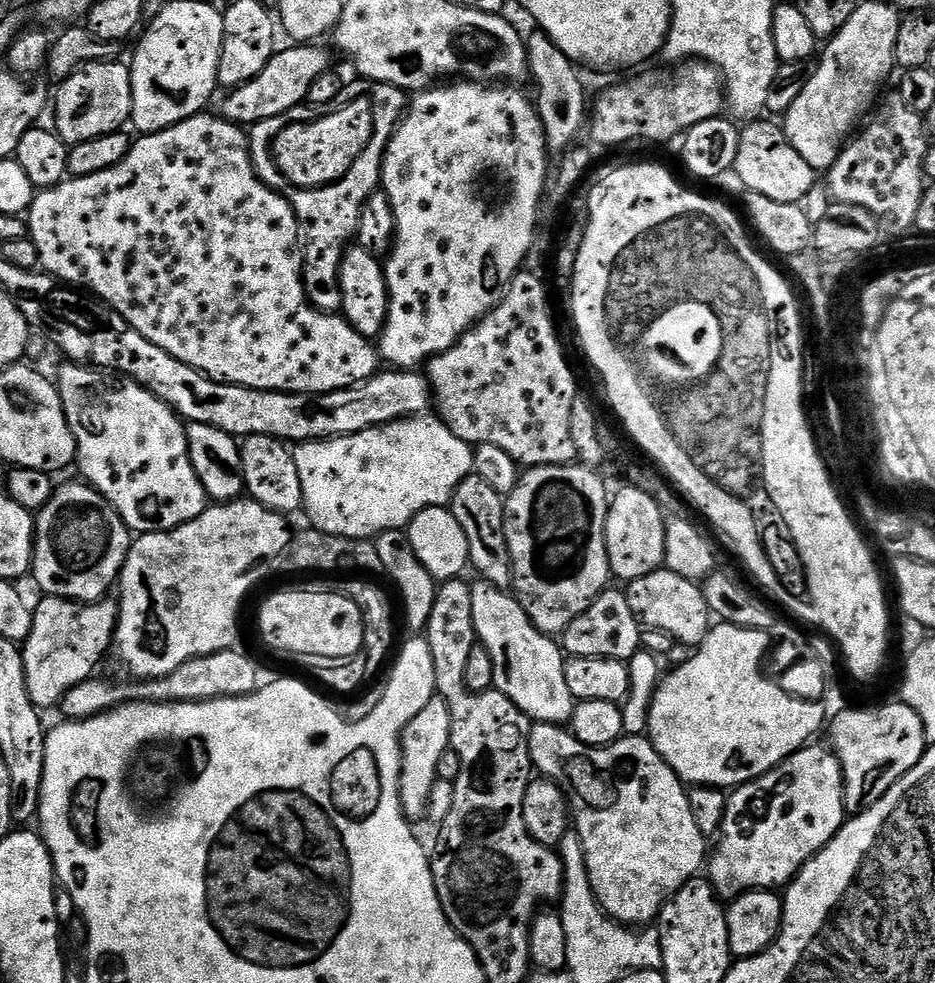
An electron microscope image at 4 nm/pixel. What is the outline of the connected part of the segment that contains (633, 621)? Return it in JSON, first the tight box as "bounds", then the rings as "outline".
{"bounds":[562,590,642,662],"outline":[[[605,590],[605,592],[564,631],[562,634],[562,647],[568,656],[577,656],[578,658],[610,658],[611,660],[623,660],[627,662],[632,659],[634,653],[641,651],[640,632],[642,633],[642,625],[640,620],[634,614],[627,595],[625,595],[623,591],[612,591],[613,590]]]}

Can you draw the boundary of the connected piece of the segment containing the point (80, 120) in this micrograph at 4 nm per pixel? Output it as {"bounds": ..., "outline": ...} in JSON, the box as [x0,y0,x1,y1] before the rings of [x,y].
{"bounds":[54,60,132,144],"outline":[[[101,60],[79,68],[54,92],[54,131],[65,144],[90,142],[90,138],[121,131],[132,118],[132,73],[127,63]]]}

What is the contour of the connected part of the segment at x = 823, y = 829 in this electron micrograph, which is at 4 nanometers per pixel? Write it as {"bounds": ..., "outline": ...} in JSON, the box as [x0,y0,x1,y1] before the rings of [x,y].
{"bounds":[706,743,844,898],"outline":[[[816,743],[799,748],[779,766],[762,774],[757,780],[741,784],[728,796],[726,818],[706,868],[712,887],[721,897],[735,898],[743,892],[783,889],[804,869],[804,863],[822,851],[844,825],[844,767],[827,743]]]}

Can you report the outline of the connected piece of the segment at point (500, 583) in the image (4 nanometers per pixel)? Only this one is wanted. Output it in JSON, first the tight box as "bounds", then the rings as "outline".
{"bounds":[450,474,512,589],"outline":[[[473,474],[466,477],[458,486],[458,490],[452,496],[450,507],[462,530],[466,530],[466,538],[470,542],[468,558],[471,567],[476,567],[480,571],[479,575],[490,581],[495,588],[511,589],[512,559],[504,533],[505,497],[500,496],[498,490],[490,486],[490,482]]]}

